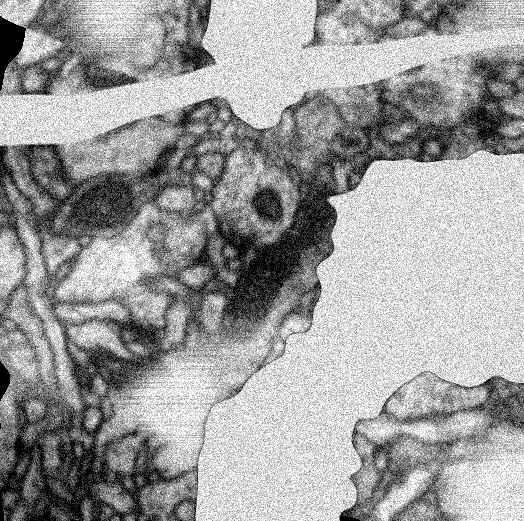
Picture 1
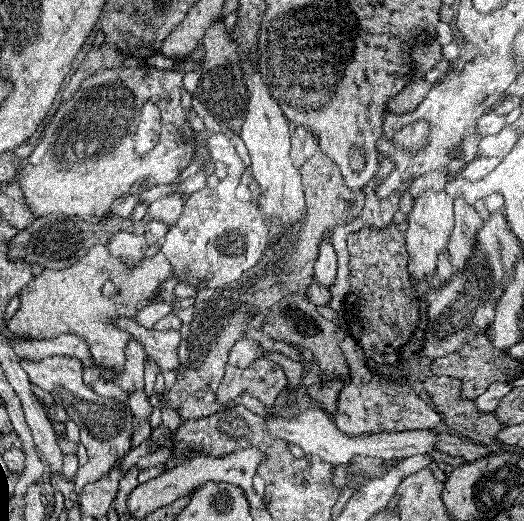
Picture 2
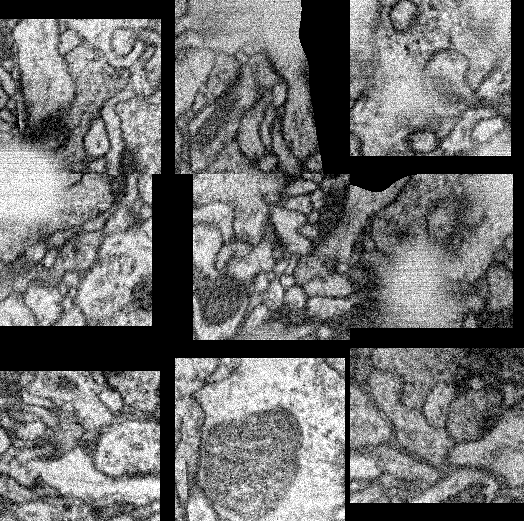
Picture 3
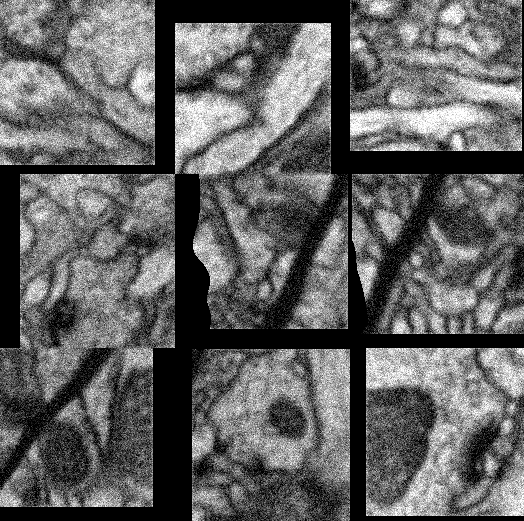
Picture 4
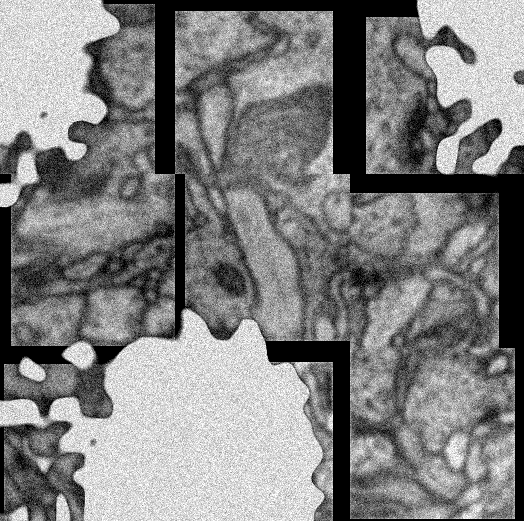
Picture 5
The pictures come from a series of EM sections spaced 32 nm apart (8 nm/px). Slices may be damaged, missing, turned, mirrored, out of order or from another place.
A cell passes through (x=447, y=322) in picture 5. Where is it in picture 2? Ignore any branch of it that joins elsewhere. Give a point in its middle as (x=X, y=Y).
(x=465, y=221)

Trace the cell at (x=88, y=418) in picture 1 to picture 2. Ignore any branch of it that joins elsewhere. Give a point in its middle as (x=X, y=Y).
(x=71, y=465)

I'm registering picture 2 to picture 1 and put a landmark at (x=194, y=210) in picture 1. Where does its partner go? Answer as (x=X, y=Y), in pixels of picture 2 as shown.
(x=145, y=254)

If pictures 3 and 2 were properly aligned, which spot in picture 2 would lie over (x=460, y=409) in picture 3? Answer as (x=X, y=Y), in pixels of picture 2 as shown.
(x=509, y=402)

